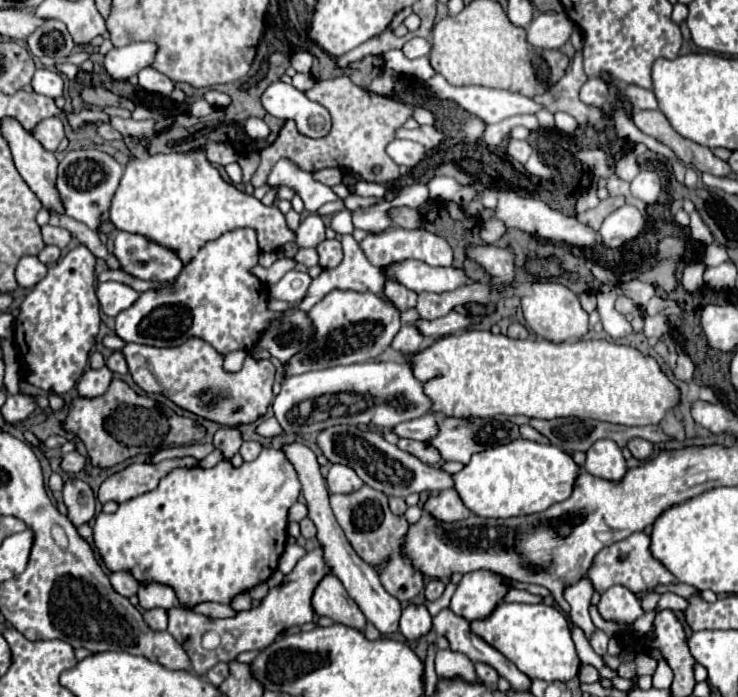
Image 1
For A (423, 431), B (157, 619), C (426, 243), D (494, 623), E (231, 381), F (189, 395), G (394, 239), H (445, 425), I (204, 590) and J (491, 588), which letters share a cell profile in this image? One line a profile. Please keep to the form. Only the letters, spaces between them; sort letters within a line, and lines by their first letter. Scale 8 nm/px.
A
B
C G
D
E F
H
I
J

